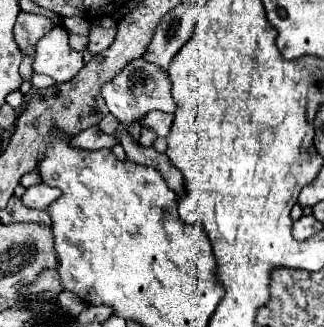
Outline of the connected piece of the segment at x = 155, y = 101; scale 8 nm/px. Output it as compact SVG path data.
M143 59L131 61L129 67L125 67L111 83L107 83L103 87L103 97L105 97L105 103L111 111L111 115L117 117L117 121L123 127L129 127L131 123L139 121L151 109L175 111L175 103L173 103L171 87L169 87L169 77L157 65L151 65Z

